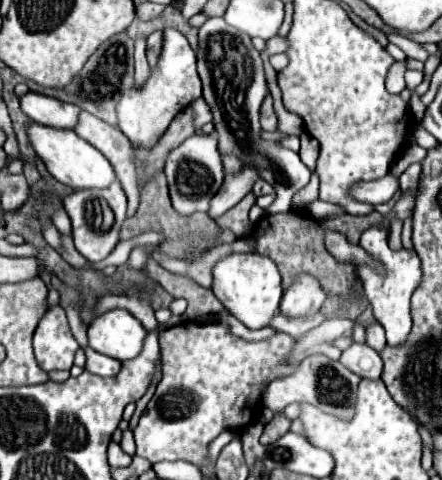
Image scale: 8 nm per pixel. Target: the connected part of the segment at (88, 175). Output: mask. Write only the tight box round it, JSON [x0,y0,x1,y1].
[29,125,117,189]

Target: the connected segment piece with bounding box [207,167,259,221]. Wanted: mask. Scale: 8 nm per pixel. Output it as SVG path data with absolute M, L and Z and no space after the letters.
M243 167L243 173L239 173L239 177L225 175L225 181L223 181L219 193L211 199L211 207L209 207L207 215L213 221L217 221L225 211L235 207L251 191L257 177L259 175L255 173L255 169L247 169L247 167Z

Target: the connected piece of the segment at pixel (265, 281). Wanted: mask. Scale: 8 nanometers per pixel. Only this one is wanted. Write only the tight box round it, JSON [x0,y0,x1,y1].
[213,253,283,329]

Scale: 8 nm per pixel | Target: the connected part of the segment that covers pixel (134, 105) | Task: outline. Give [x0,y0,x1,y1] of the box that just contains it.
[117,27,201,151]

